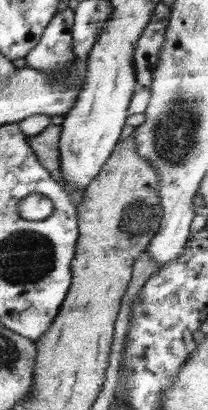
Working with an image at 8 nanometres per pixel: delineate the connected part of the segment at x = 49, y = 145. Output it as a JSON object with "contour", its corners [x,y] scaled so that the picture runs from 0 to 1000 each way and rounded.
{"contour":[[[279,295],[197,327],[178,332],[130,332],[135,349],[149,351],[154,366],[188,380],[192,395],[274,434],[288,444],[298,424],[288,412],[288,327],[303,312]]]}

